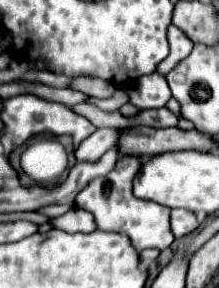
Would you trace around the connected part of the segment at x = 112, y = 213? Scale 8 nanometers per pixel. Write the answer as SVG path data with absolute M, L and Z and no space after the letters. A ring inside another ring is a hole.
M125 155L117 161L115 169L109 171L103 177L93 179L75 199L75 205L79 209L91 211L95 215L97 229L101 231L115 231L115 233L125 233L133 247L137 251L143 251L147 247L157 247L157 249L167 249L173 243L173 233L169 227L169 207L163 207L153 201L141 201L133 195L133 177L139 173L143 161L141 157Z

